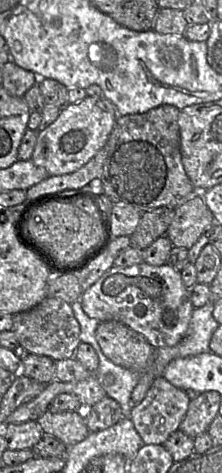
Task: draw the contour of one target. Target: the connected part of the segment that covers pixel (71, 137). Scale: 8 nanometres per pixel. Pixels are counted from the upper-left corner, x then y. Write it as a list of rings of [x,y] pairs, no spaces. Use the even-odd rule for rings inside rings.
[[[87,96],[79,102],[67,104],[61,108],[58,118],[44,130],[38,132],[31,160],[37,166],[44,167],[50,176],[72,173],[84,166],[106,144],[118,117],[115,105],[102,96]]]

